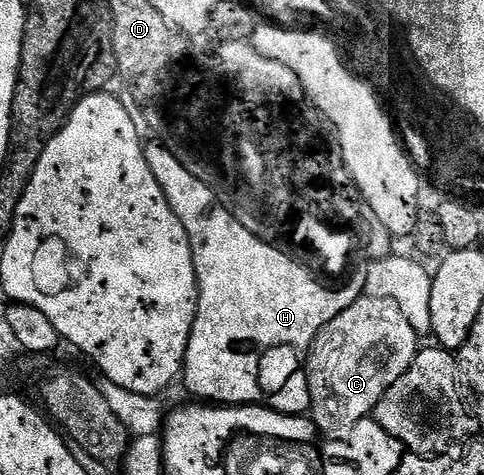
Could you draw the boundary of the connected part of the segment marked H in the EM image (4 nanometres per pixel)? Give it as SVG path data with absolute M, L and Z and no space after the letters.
M151 142L146 145L145 151L149 162L149 170L153 170L153 178L157 178L157 186L161 186L173 214L177 214L181 226L185 226L185 234L189 234L189 246L193 250L195 277L199 283L199 305L195 311L193 330L189 334L189 346L183 359L181 384L184 384L195 395L192 397L203 402L210 402L216 406L258 404L264 408L272 408L274 412L283 412L286 416L304 415L311 407L309 382L307 381L307 369L305 367L307 352L311 349L311 344L317 338L319 331L329 322L333 322L333 318L337 318L337 314L341 314L341 310L345 310L354 300L358 300L360 296L364 295L363 280L359 278L353 280L351 278L341 286L338 292L323 291L322 288L312 283L311 279L306 277L303 271L300 271L300 268L296 268L295 264L288 263L284 256L275 253L271 248L263 247L263 244L259 244L259 241L253 240L247 232L244 232L239 225L235 224L235 221L225 218L221 212L213 211L213 194L207 192L209 187L199 184L199 180L191 180L189 171L185 170L184 166L181 166L181 162L170 153L166 145L162 142Z

